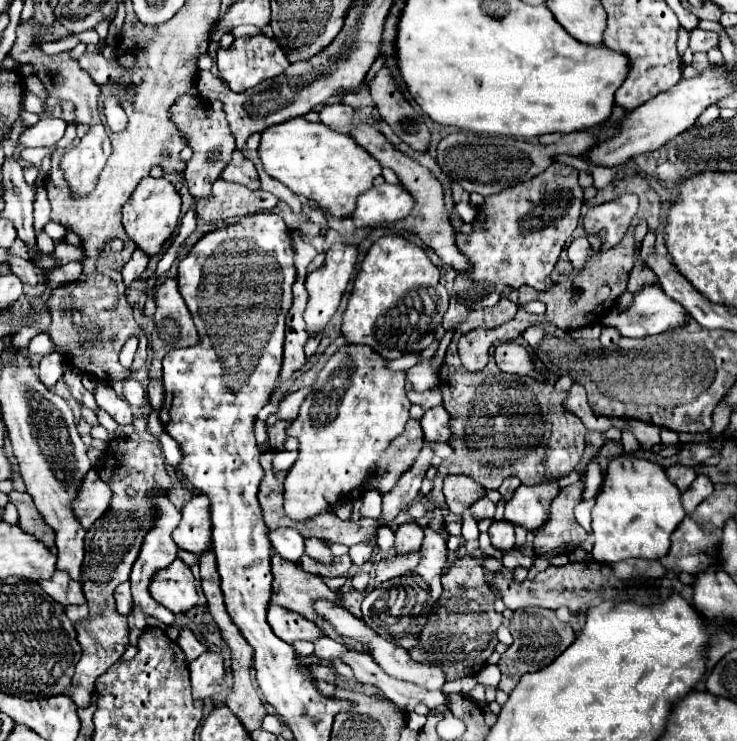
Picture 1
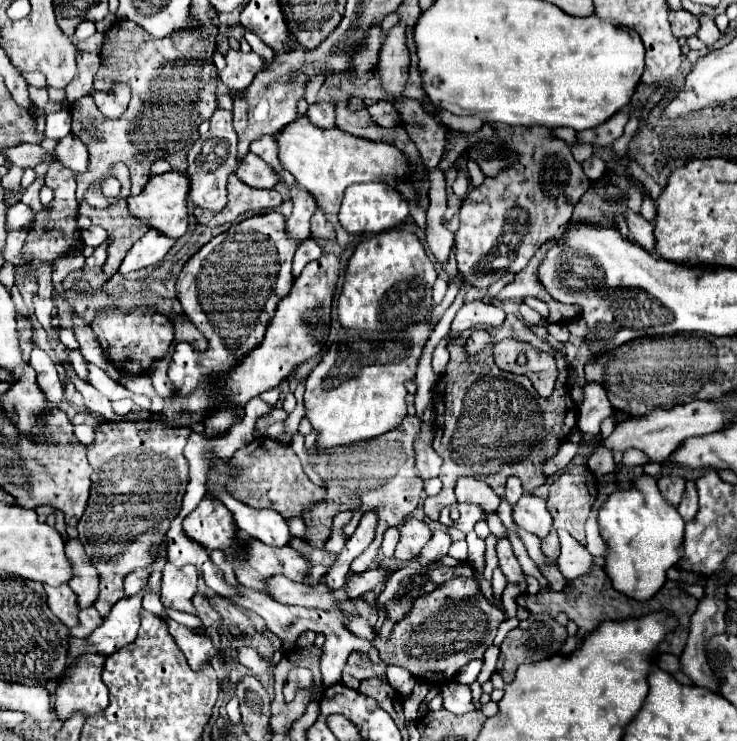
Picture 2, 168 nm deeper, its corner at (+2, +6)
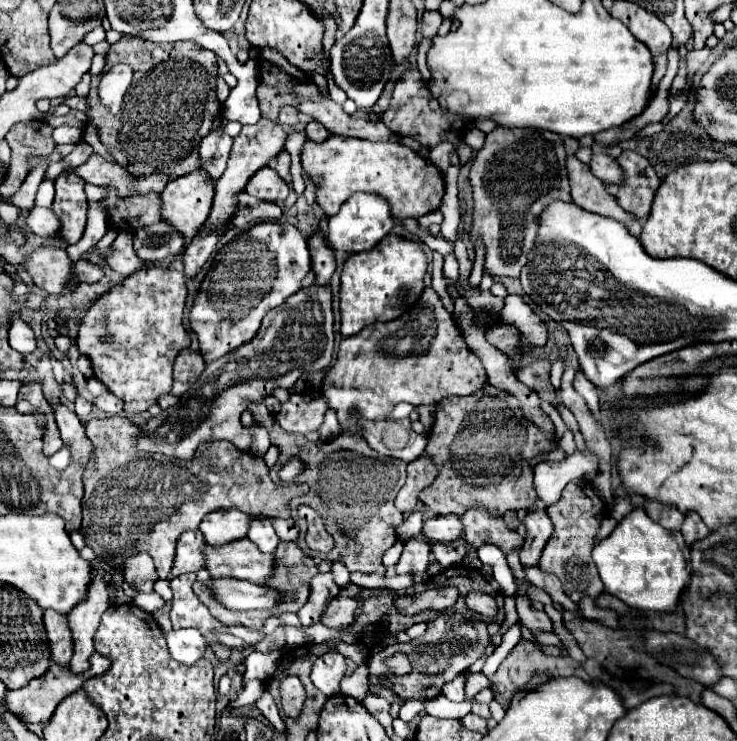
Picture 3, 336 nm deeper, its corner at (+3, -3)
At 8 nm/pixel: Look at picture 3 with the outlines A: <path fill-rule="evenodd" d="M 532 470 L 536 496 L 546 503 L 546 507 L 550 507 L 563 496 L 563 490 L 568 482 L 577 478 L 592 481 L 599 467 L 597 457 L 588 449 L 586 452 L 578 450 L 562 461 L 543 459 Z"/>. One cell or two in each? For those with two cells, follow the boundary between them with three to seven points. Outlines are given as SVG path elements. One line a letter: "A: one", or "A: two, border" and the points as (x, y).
A: one

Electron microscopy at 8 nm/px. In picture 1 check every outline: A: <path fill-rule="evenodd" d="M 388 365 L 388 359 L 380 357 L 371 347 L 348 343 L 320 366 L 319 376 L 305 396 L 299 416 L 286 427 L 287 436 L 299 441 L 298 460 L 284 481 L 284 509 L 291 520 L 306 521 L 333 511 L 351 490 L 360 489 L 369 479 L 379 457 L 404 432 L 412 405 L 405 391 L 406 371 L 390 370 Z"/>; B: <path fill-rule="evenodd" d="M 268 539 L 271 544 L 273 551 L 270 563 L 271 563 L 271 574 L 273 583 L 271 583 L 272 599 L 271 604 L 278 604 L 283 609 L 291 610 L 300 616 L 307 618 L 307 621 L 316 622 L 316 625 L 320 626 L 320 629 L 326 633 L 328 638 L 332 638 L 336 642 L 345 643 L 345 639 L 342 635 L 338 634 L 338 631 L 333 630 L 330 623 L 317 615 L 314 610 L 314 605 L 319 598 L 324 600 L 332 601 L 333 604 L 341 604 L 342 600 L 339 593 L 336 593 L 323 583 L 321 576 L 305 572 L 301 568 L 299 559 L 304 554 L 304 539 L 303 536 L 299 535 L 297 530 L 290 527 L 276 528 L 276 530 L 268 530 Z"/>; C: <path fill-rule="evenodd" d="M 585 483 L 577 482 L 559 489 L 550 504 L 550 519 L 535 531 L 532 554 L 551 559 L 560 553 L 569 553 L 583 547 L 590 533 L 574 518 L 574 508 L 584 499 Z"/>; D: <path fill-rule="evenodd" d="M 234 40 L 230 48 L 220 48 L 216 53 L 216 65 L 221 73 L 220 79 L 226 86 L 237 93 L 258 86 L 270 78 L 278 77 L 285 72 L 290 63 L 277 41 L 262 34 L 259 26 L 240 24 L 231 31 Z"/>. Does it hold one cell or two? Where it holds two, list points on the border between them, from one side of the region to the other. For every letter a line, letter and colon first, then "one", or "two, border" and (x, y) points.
A: one
B: two, border (273, 552), (289, 561), (298, 563)
C: one
D: two, border (261, 33), (247, 35), (234, 38)

